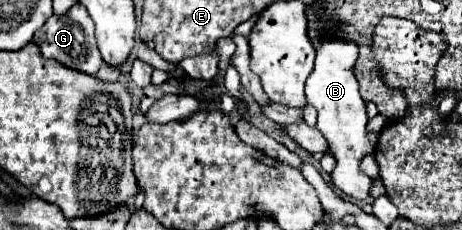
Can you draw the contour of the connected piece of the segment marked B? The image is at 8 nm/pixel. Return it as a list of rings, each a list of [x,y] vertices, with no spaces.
[[[321,40],[321,46],[317,48],[315,56],[315,68],[311,76],[307,78],[305,94],[307,104],[317,108],[317,128],[329,142],[329,152],[335,158],[335,168],[331,172],[331,182],[335,188],[339,188],[343,194],[347,194],[353,200],[365,200],[369,198],[371,178],[361,172],[359,162],[363,156],[371,154],[375,146],[365,138],[367,130],[367,114],[365,114],[365,100],[359,94],[357,78],[353,76],[353,64],[357,60],[359,48],[353,42],[339,42],[339,40]]]

